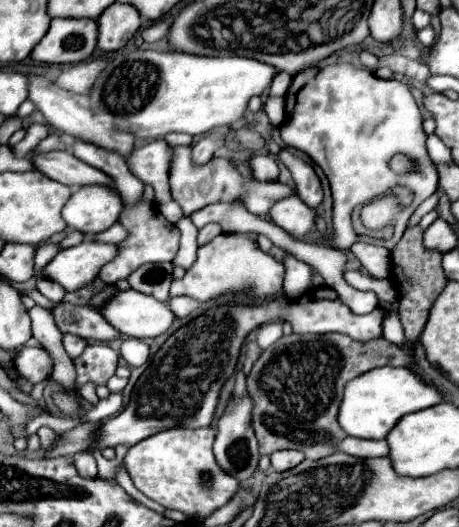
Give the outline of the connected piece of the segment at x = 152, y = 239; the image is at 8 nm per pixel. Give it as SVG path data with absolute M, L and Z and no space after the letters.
M76 141L76 143L72 145L72 153L74 153L80 161L84 161L84 163L100 169L100 171L104 171L104 173L114 181L116 191L120 193L120 197L122 197L122 201L124 201L124 209L122 209L122 213L120 213L118 223L128 231L128 237L118 245L118 255L100 269L98 277L100 277L104 283L114 285L118 279L126 279L132 271L136 271L136 269L138 269L140 265L144 265L144 263L172 261L174 255L178 253L180 231L178 231L178 227L176 227L174 223L170 223L164 215L160 215L160 213L156 211L154 201L144 201L144 183L128 169L126 161L120 161L120 157L116 157L114 153L106 153L106 149L88 145L88 143L84 143L84 141Z

